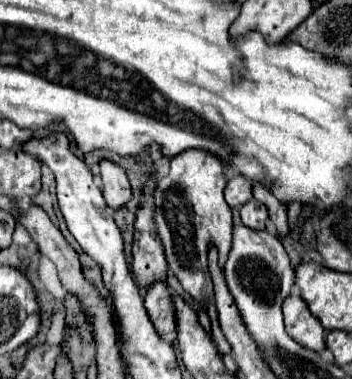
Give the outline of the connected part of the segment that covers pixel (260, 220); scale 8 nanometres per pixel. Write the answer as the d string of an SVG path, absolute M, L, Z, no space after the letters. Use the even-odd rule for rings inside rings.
M250 200L246 202L242 208L240 208L240 220L246 228L252 228L252 230L264 230L266 226L266 220L268 220L268 212L266 212L266 206L262 206L258 200Z

